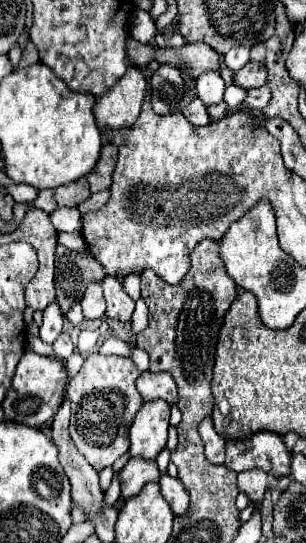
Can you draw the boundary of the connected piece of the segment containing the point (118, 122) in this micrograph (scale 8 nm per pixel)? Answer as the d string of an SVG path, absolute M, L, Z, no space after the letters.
M141 68L127 70L127 74L111 88L111 92L97 98L95 120L101 128L121 130L133 126L139 118L141 104L145 98L147 78Z

